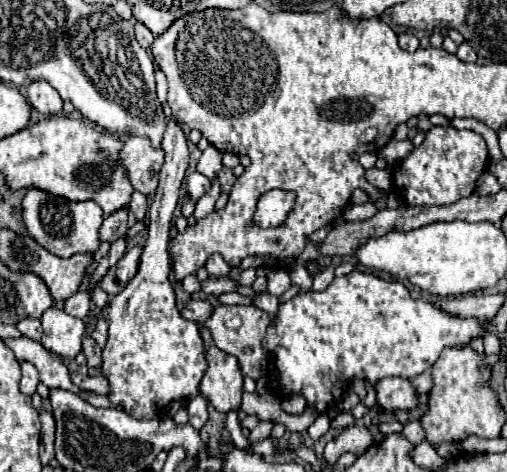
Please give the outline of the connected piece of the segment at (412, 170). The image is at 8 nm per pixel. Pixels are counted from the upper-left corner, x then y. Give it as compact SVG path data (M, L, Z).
M434 126L426 132L424 142L416 146L394 170L396 194L408 206L444 206L474 192L476 180L488 164L488 146L484 138L472 130L456 130L452 126Z

